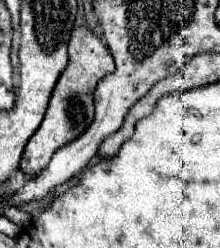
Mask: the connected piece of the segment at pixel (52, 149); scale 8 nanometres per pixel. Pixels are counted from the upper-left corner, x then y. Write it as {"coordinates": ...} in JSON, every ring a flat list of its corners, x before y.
{"coordinates":[[75,28,69,40,69,66,65,68,65,72,61,74,47,114,41,122,41,126,37,128,37,132,31,136,31,140,25,146,19,170,31,176,37,176,41,170,45,170,45,166,49,164,51,156,63,148,65,144,69,144,71,140,75,140,77,136,81,136,85,132,85,128,89,128,89,124,93,122,93,92,97,82,105,76,111,74,115,68,113,58,107,50,107,46,103,44,103,40,93,34,89,28]]}

